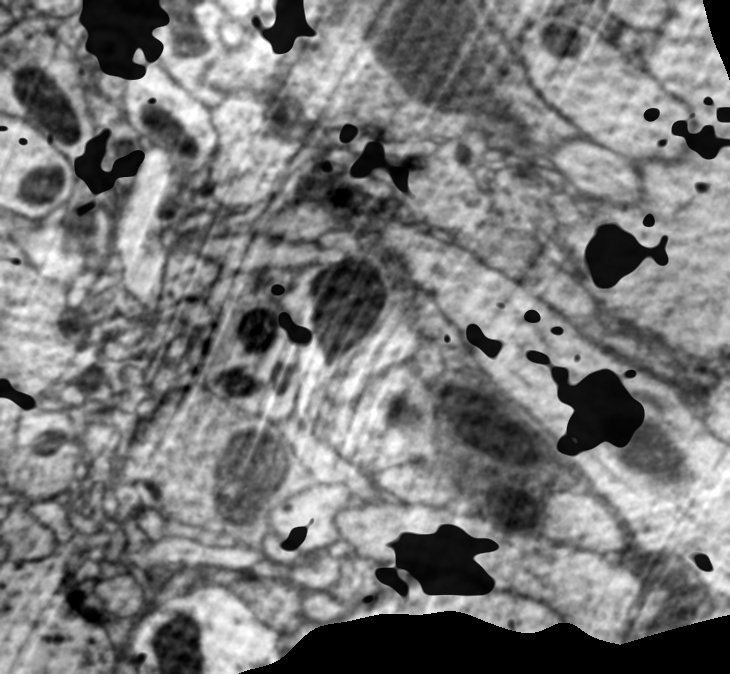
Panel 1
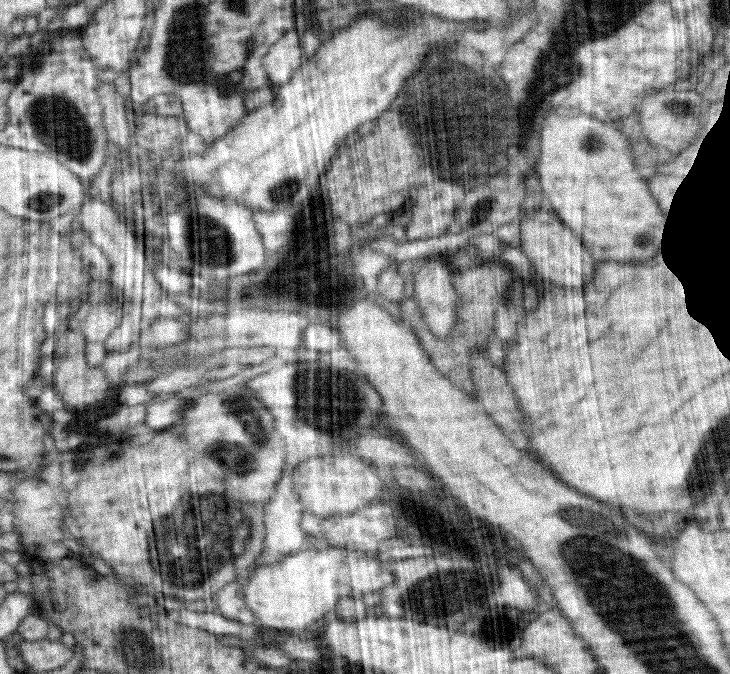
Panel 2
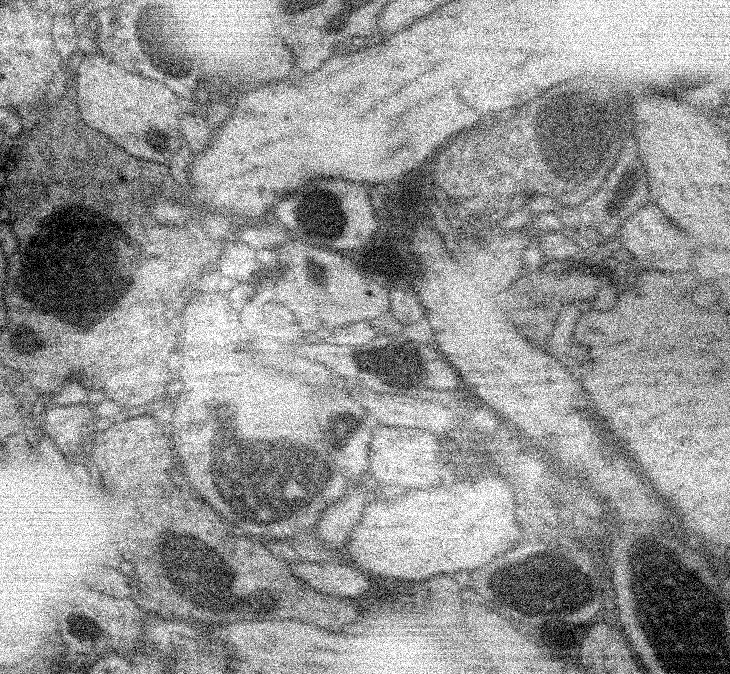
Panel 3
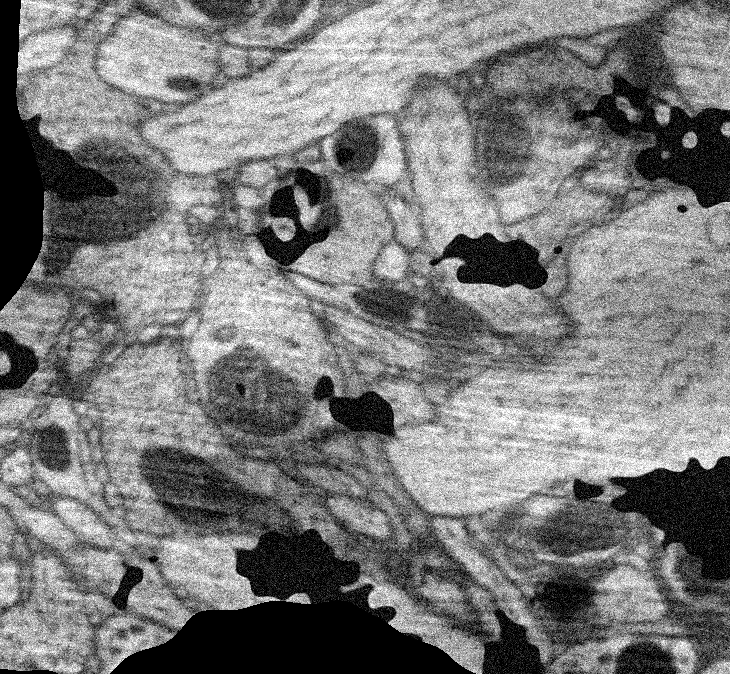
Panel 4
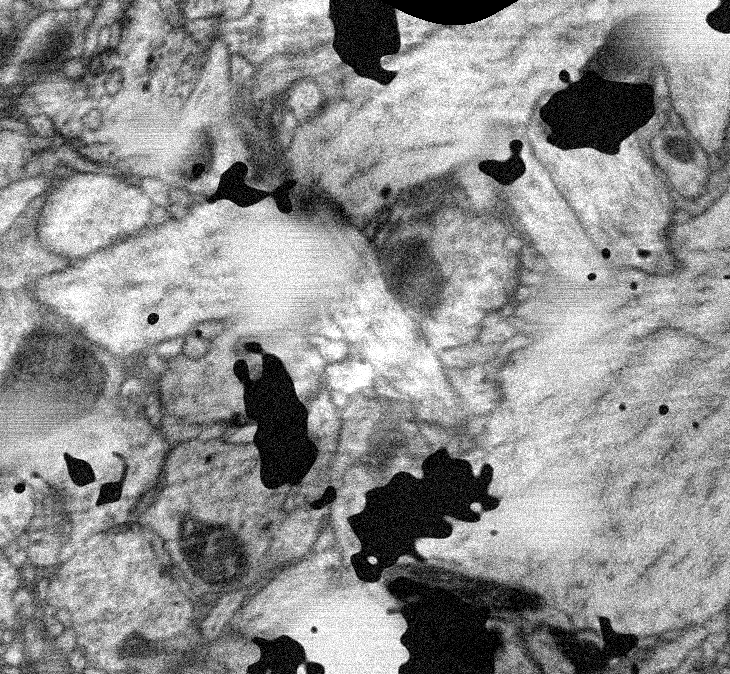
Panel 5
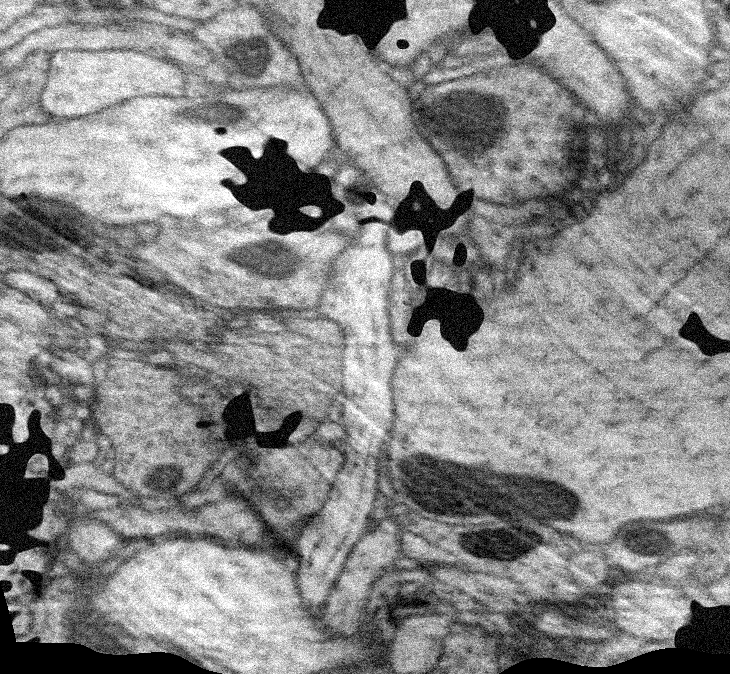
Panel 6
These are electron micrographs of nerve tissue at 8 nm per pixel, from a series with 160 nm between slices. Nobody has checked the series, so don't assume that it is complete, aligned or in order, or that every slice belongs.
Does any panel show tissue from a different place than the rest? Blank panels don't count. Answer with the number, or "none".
none

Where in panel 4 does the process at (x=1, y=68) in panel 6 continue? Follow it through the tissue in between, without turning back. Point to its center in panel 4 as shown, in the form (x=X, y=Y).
(x=75, y=90)

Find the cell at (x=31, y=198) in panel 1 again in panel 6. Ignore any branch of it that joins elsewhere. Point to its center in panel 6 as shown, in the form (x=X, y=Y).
(x=79, y=81)

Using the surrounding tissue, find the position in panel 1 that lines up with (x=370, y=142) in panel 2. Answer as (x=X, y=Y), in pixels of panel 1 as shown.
(x=339, y=56)

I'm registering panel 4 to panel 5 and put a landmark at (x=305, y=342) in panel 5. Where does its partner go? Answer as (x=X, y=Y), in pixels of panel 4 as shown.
(x=361, y=188)

